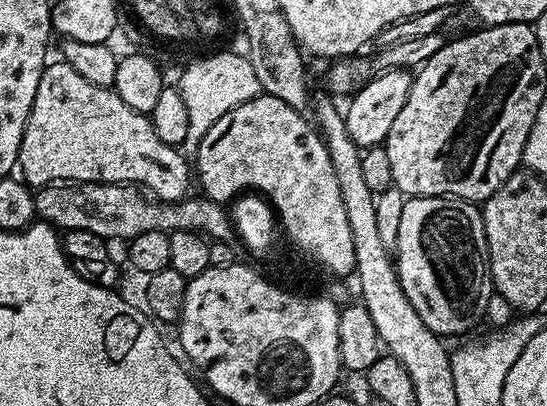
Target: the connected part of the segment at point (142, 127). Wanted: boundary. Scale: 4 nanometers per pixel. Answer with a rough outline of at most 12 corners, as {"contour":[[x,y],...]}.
{"contour":[[50,62],[17,167],[187,199],[192,168],[113,88]]}

